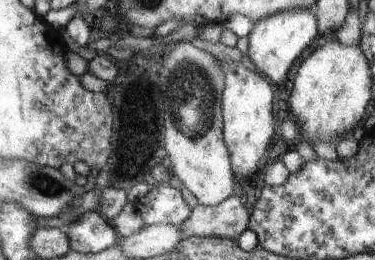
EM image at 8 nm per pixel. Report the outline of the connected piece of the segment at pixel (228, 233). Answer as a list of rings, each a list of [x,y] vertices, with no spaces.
[[[241,190],[218,205],[198,204],[192,215],[179,224],[186,237],[234,239],[249,229],[251,210],[245,206]]]

